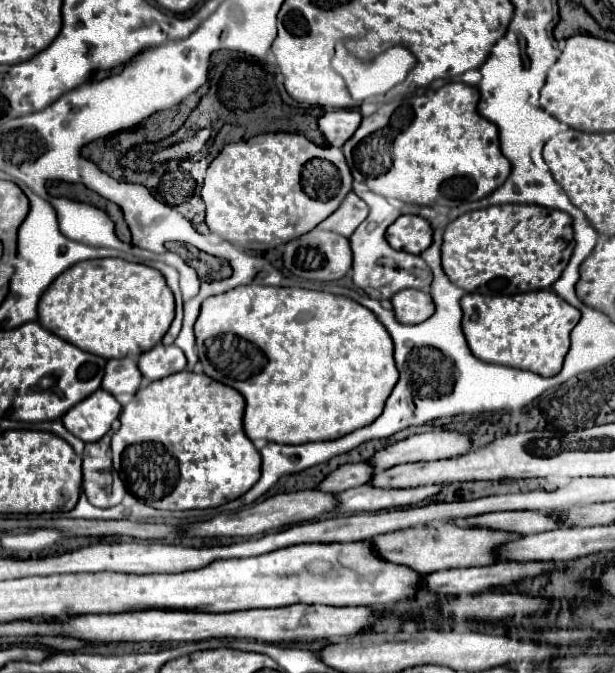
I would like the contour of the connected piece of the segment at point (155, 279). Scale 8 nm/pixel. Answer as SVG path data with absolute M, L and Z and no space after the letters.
M93 259L77 263L61 273L39 299L39 323L47 331L53 331L57 337L63 337L75 347L103 359L139 357L141 353L153 349L167 333L173 313L175 299L171 297L171 289L167 289L163 275L157 269L141 263L129 263L125 259Z

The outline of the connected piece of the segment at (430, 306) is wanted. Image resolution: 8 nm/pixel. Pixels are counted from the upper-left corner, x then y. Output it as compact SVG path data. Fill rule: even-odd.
M415 289L399 291L391 299L391 303L393 303L397 321L407 323L407 325L423 323L423 319L429 319L435 311L435 303L433 303L431 295L423 293L423 291L415 291Z

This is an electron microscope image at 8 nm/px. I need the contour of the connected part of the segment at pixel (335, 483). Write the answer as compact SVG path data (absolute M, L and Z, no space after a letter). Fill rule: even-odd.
M369 461L341 465L317 489L323 489L327 493L337 495L337 493L347 491L351 487L359 487L359 485L369 483L373 479L373 475L375 475L375 469L373 469L373 465L369 465Z

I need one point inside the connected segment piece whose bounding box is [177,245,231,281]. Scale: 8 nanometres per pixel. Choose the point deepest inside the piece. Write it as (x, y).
(209, 268)

